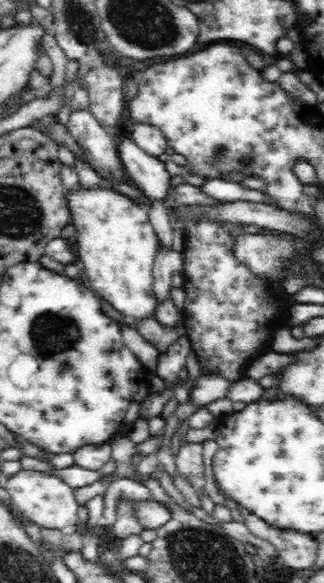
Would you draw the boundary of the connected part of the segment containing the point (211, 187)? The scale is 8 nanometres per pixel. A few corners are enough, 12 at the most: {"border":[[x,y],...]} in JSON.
{"border":[[222,178],[200,187],[218,202],[251,201],[270,205],[262,191]]}

